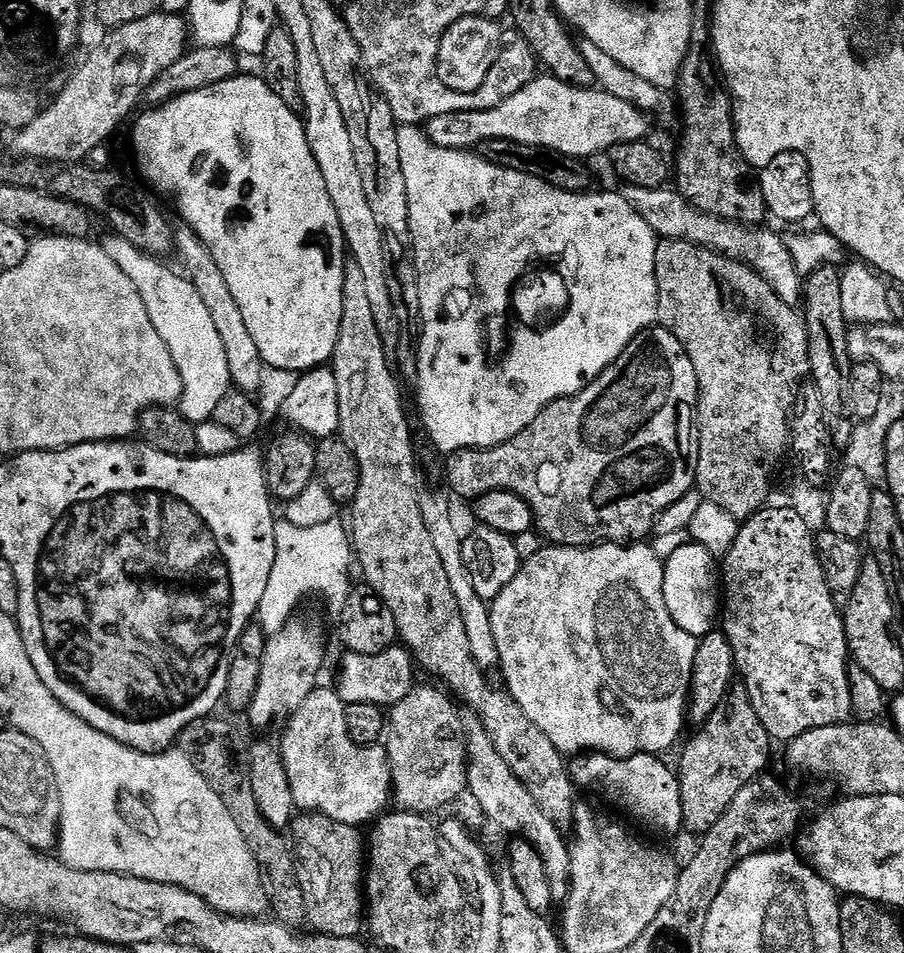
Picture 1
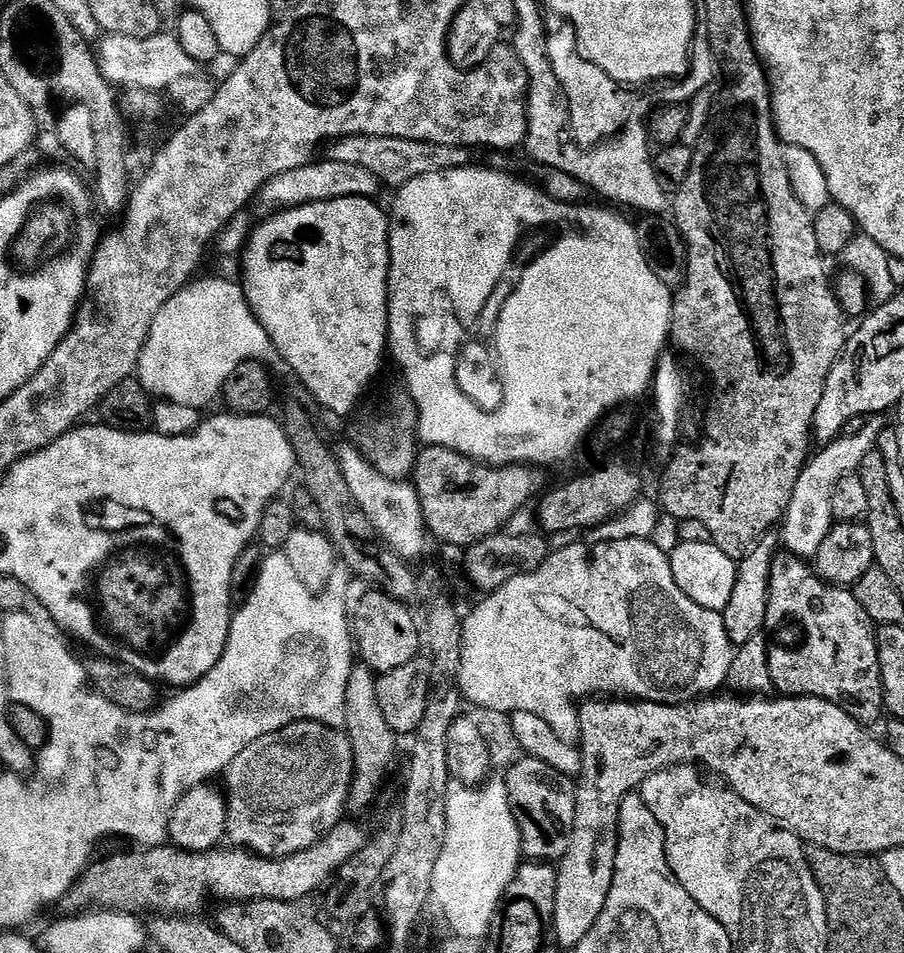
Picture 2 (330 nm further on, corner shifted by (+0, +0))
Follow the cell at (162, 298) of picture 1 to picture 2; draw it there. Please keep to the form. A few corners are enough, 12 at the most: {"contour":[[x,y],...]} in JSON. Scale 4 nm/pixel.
{"contour":[[196,278],[152,319],[138,379],[204,408],[284,359],[243,287]]}

